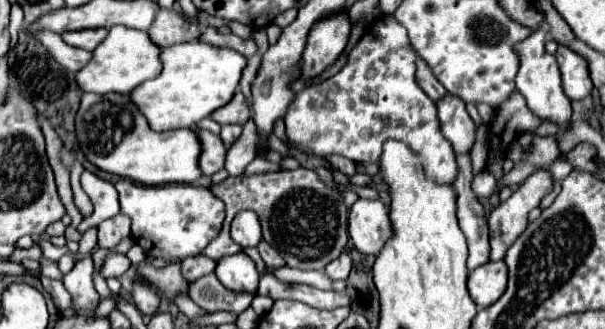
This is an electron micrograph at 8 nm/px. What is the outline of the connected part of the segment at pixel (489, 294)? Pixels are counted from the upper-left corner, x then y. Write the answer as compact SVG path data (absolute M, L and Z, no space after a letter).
M490 261L468 275L468 291L478 309L488 307L490 303L496 303L498 297L502 297L502 291L506 291L506 279L508 267L504 261Z

